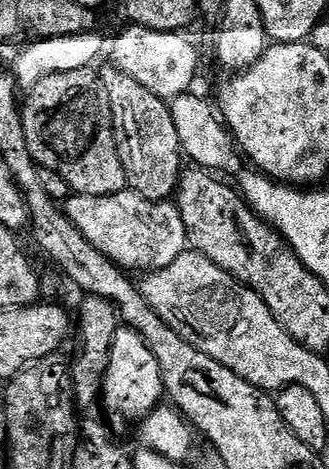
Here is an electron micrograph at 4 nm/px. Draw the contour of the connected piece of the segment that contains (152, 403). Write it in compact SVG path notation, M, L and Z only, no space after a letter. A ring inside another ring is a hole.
M127 327L117 329L114 343L110 347L110 363L104 376L102 405L124 421L140 423L149 413L153 413L158 408L161 404L160 397L164 396L162 371L158 367L158 359L154 359L154 351L146 347L138 331Z

